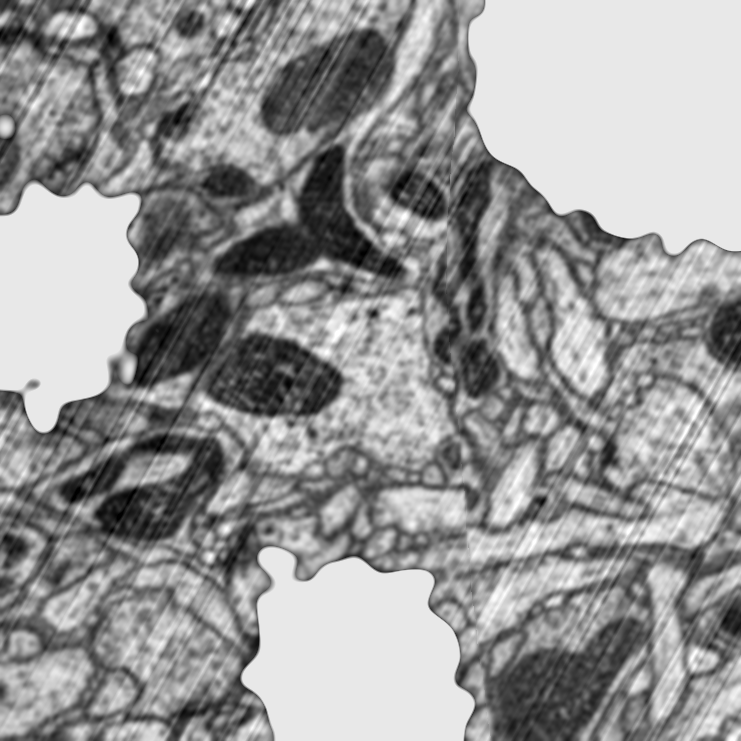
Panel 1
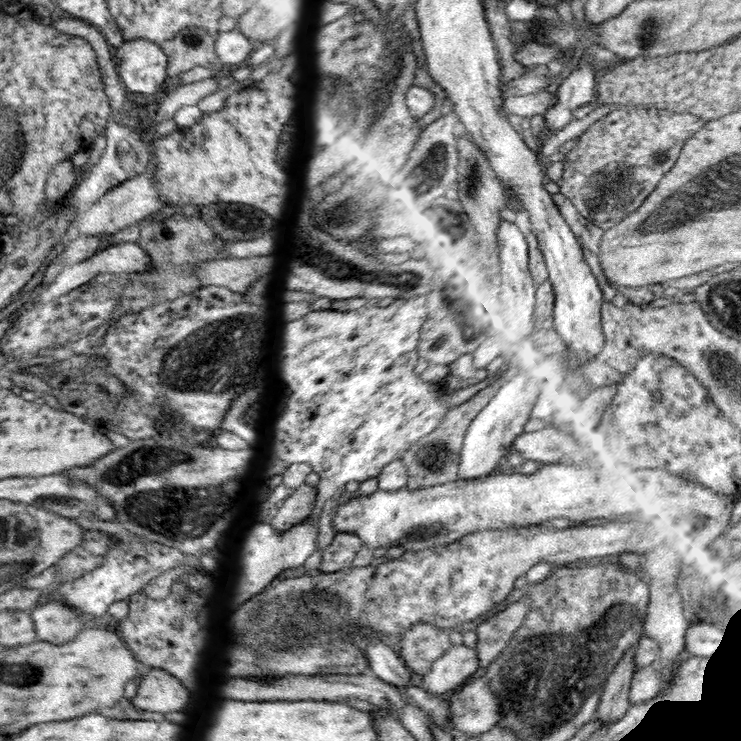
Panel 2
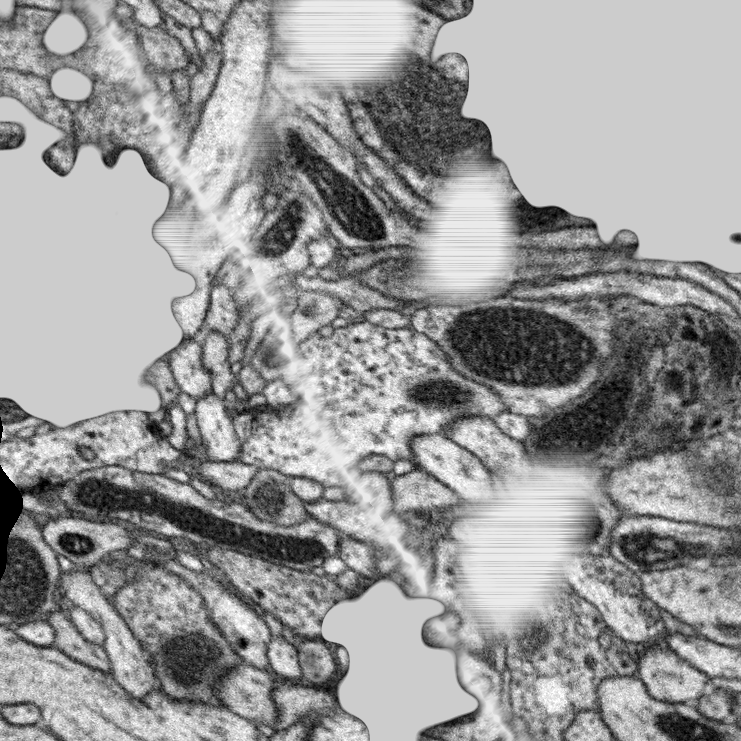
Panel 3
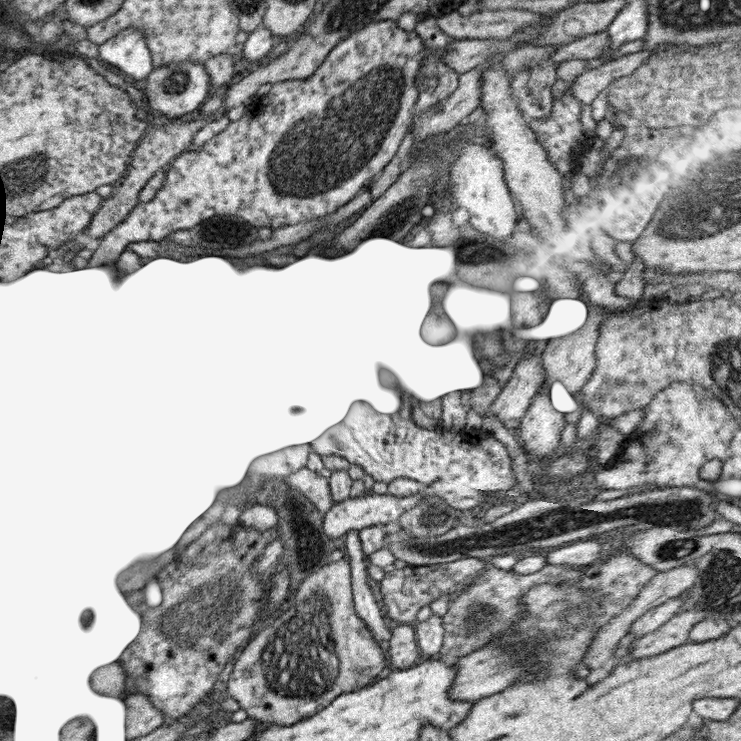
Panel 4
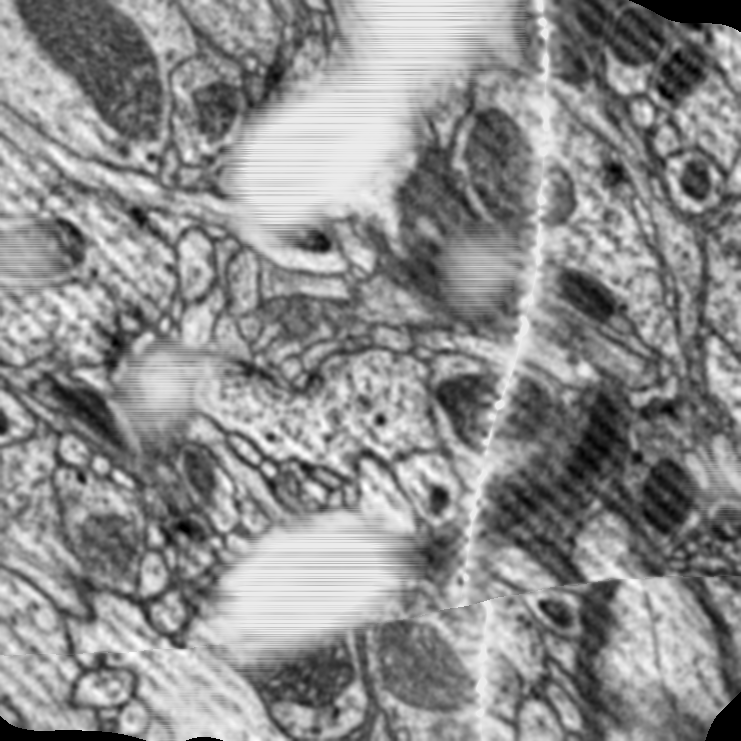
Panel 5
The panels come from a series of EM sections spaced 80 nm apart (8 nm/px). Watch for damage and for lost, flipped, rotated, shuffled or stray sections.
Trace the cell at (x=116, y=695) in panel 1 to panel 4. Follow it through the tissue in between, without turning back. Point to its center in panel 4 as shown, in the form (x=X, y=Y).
(x=135, y=717)

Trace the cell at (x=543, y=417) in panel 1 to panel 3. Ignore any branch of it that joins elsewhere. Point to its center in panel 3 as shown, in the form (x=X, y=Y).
(x=187, y=357)

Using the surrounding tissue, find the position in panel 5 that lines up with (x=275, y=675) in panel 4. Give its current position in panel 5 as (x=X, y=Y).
(x=325, y=692)

